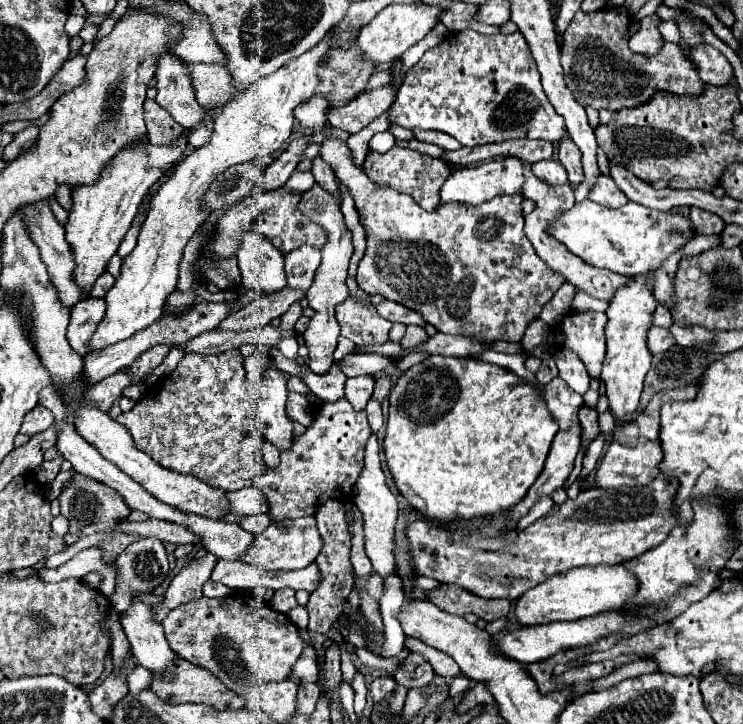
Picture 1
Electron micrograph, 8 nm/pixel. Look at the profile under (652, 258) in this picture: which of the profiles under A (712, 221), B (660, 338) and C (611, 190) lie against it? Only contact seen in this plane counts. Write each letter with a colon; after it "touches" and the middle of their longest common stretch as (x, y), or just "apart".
A: touches (690, 223)
B: apart
C: touches (607, 206)

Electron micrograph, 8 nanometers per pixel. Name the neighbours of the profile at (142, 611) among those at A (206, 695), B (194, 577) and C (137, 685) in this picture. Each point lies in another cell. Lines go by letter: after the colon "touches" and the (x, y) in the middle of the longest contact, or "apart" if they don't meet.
A: touches (171, 675)
B: touches (154, 615)
C: touches (144, 667)

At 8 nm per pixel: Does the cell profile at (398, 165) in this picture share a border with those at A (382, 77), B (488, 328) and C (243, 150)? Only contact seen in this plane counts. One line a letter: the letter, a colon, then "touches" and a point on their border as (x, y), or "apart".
A: apart
B: touches (398, 191)
C: apart

